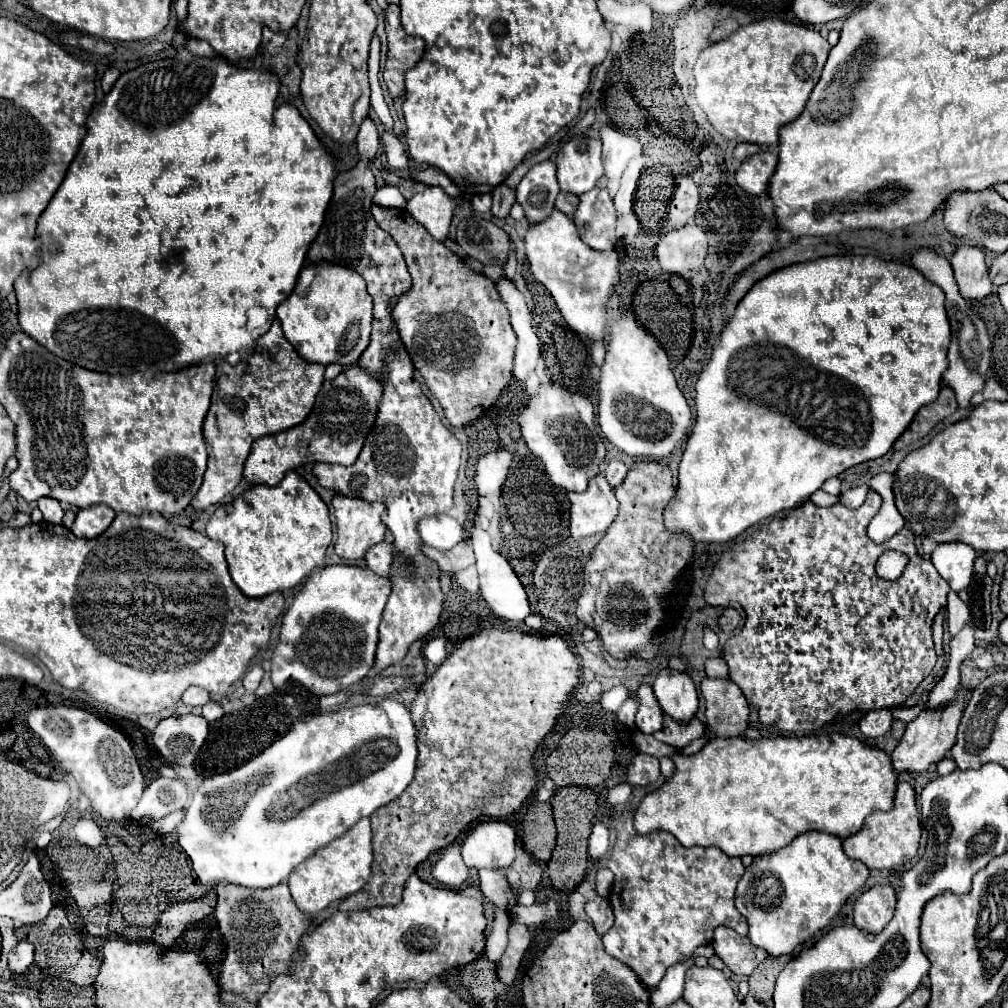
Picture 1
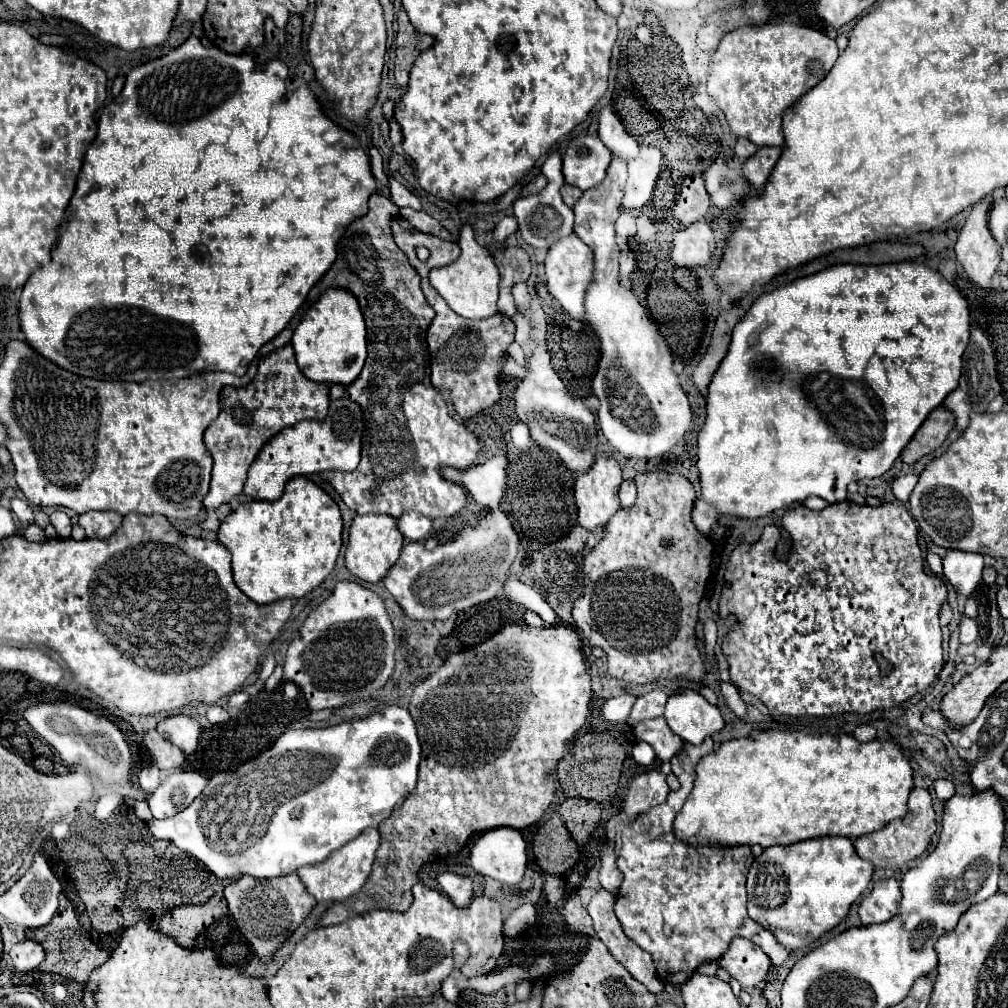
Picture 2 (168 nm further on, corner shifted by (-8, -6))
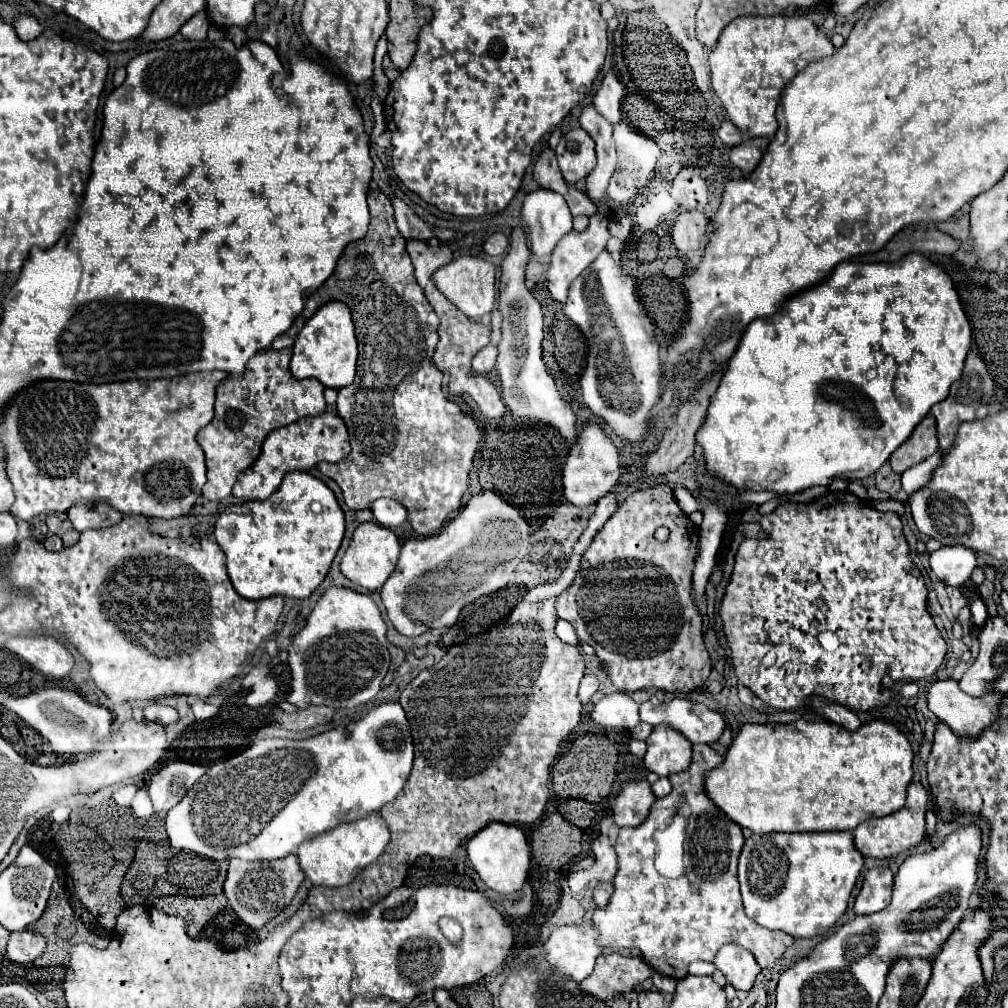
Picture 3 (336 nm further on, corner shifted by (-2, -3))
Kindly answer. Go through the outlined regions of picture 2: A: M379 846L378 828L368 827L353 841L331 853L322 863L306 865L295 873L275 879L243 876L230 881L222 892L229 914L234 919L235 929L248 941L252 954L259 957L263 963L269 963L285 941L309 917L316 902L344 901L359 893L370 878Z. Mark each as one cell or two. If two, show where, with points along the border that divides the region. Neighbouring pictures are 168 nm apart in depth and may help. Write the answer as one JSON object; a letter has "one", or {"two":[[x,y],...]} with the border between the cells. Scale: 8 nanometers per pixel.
{"A":{"two":[[296,871],[305,890],[316,901]]}}

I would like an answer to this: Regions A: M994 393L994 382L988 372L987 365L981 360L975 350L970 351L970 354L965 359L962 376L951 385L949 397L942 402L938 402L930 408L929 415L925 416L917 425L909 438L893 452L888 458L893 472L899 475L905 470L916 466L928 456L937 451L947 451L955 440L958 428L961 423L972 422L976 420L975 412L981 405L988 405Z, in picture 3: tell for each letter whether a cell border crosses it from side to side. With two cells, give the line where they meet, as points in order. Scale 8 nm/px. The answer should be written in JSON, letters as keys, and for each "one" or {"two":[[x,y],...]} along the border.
{"A":{"two":[[929,413],[935,420],[939,449]]}}

